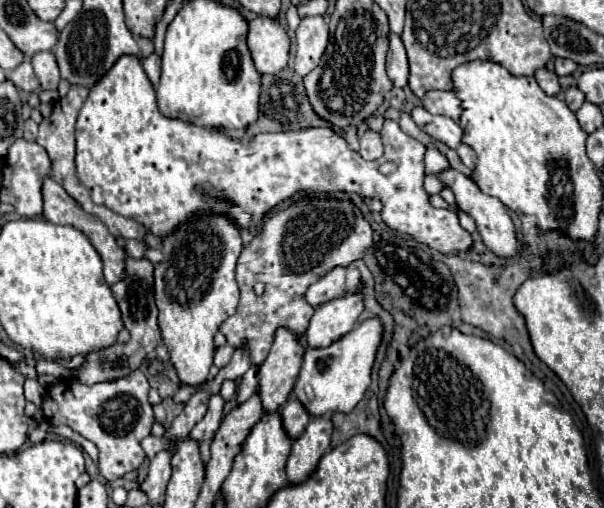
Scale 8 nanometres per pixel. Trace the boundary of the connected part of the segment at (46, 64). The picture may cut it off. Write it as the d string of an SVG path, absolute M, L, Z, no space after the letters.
M50 50L34 54L32 56L32 66L34 66L34 72L40 80L42 90L54 90L58 86L58 82L60 82L58 64L56 64L56 58Z

